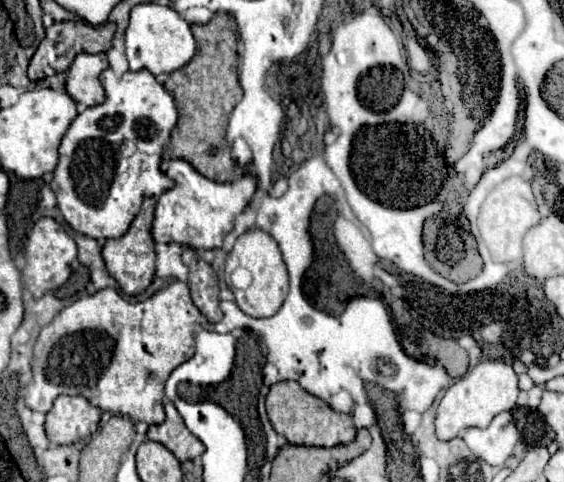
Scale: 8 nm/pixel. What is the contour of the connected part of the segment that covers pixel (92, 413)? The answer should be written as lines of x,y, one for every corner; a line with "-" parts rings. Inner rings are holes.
58,396
54,402
54,408
46,414
46,434
52,444
74,444
96,432
100,416
102,416
102,410
92,406
82,396

